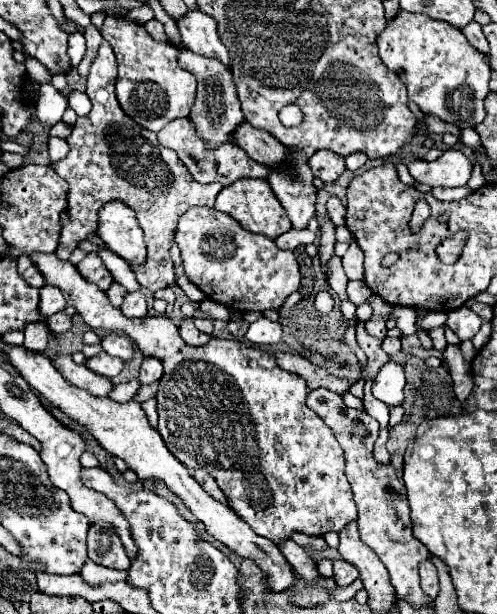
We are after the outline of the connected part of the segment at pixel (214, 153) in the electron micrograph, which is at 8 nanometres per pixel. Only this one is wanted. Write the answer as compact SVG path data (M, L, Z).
M176 118L176 120L168 122L168 126L164 126L164 130L158 132L158 142L162 146L172 148L180 156L180 160L188 166L192 176L204 184L220 182L222 186L228 186L240 178L266 178L266 174L268 174L268 168L252 162L252 158L248 158L248 154L234 142L226 142L216 148L208 148L206 142L196 134L196 126L192 126L190 118Z

